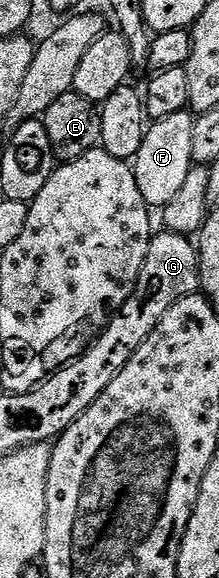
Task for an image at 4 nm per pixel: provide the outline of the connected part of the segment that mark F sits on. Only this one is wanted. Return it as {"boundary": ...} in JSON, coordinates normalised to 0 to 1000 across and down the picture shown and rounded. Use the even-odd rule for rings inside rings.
{"boundary":[[[863,192],[781,197],[744,208],[699,209],[658,232],[658,246],[639,246],[639,260],[612,268],[603,289],[621,322],[639,322],[639,336],[671,356],[735,363],[822,329],[840,308],[858,308],[872,291],[890,289],[877,273],[877,218],[886,201]]]}

